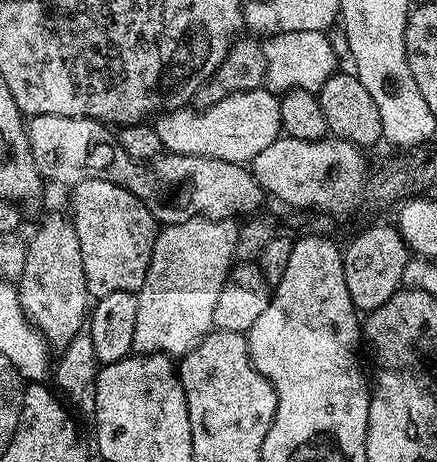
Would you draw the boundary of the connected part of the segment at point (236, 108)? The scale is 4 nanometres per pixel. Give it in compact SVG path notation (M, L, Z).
M261 87L233 93L217 104L198 110L189 106L170 110L160 115L153 125L162 147L168 153L199 155L228 163L247 164L281 136L281 104L276 93Z

